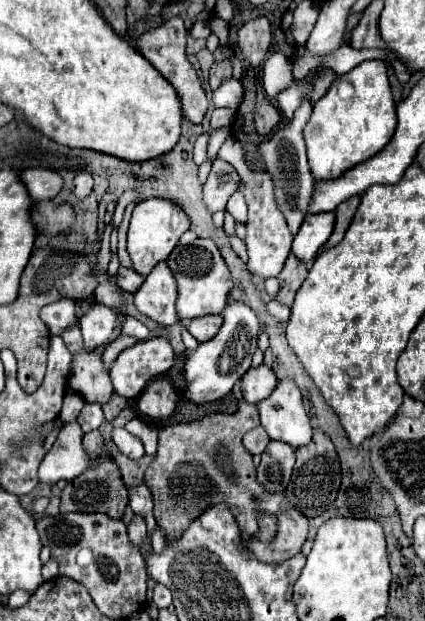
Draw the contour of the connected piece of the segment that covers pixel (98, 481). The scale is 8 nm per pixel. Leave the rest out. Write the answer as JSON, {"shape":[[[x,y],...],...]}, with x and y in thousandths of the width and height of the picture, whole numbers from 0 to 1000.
{"shape":[[[231,692],[198,699],[193,718],[198,718],[216,750],[198,763],[188,763],[184,770],[165,773],[165,779],[146,792],[141,824],[240,824],[268,837],[282,837],[292,831],[292,821],[301,818],[306,799],[301,799],[301,786],[292,783],[292,773],[287,773],[287,763],[282,763],[273,741],[249,725],[245,705]]]}

